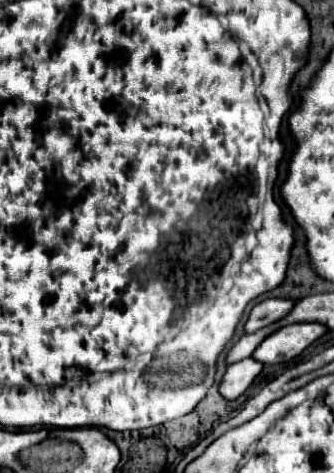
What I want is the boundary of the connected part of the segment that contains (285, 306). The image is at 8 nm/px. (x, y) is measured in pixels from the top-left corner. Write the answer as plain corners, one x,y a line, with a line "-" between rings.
269,298
261,304
257,304
251,314
249,314
249,320
245,324
245,330
251,334
251,332
257,332
277,320
281,320
285,314
291,312
291,308
295,306
295,300
285,300
285,298

